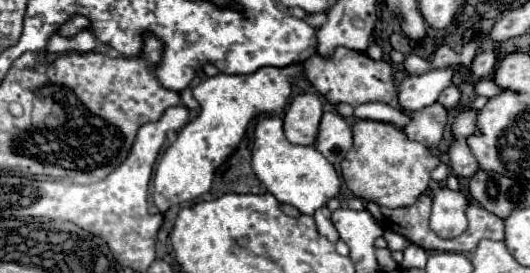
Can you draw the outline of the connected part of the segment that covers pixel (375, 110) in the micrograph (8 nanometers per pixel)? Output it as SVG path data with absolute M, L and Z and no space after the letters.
M365 103L359 105L355 109L355 117L357 119L373 119L373 121L383 121L383 123L391 123L395 127L403 127L409 117L403 115L401 111L385 105L385 103Z

